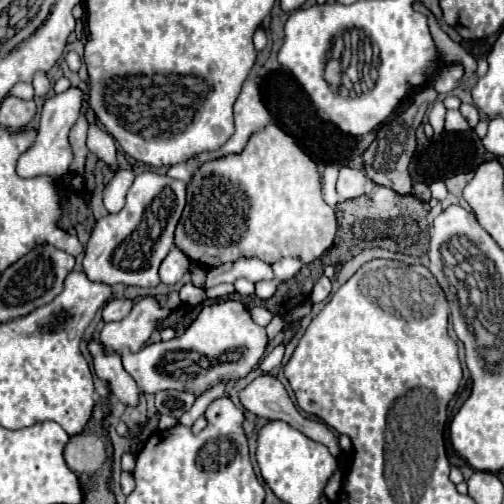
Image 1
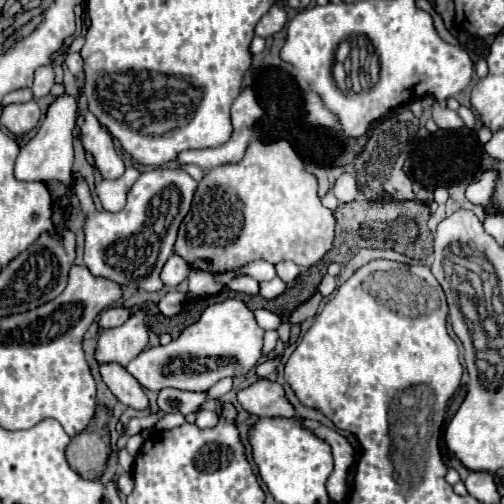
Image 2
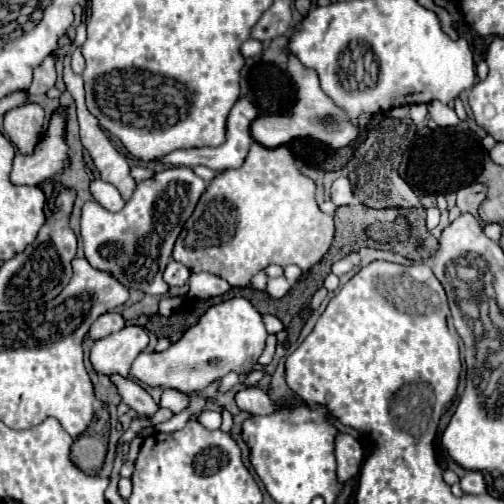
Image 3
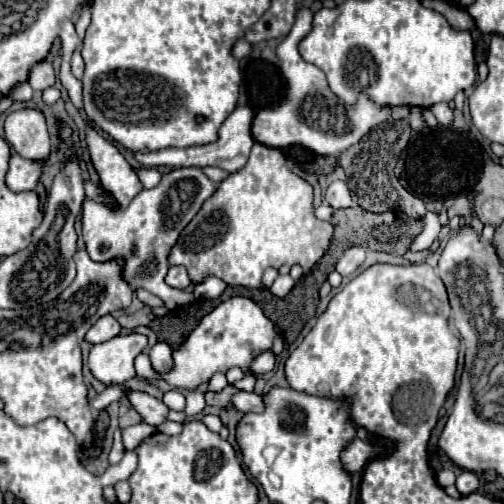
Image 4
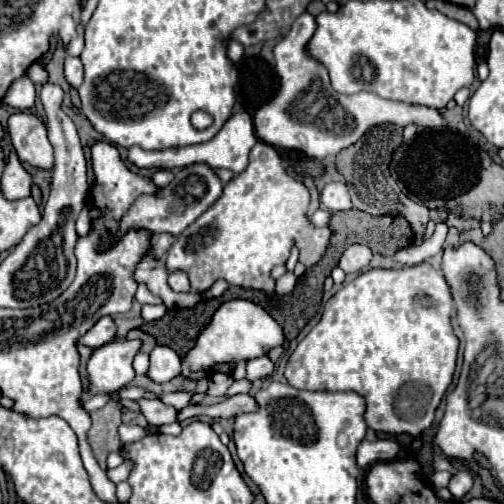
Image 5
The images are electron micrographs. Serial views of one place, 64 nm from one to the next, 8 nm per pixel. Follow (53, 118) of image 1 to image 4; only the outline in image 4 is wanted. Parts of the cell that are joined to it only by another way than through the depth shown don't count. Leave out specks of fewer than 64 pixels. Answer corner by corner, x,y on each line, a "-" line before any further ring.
14,154
9,160
6,184
14,192
34,190
40,176
44,174
44,168
46,168
46,162
42,162
42,160
24,160

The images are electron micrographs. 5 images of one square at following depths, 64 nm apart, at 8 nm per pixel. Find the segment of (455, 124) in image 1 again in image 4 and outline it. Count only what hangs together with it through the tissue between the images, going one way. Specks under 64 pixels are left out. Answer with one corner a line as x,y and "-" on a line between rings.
444,102
430,106
430,112
436,116
436,120
438,120
442,126
450,126
452,120
454,120
454,110
452,110
448,104
444,104

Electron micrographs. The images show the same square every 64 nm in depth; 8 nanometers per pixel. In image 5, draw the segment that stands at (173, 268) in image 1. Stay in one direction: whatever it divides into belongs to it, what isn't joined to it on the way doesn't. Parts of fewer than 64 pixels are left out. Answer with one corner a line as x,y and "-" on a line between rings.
182,270
170,272
170,276
168,276
168,286
170,286
174,292
188,292
188,290
190,290
188,276
186,276

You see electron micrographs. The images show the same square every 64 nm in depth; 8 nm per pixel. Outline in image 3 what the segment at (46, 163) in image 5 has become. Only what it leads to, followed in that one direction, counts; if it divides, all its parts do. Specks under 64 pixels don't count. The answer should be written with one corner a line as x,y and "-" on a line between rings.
24,104
4,114
4,130
22,154
30,154
44,130
44,110
38,104

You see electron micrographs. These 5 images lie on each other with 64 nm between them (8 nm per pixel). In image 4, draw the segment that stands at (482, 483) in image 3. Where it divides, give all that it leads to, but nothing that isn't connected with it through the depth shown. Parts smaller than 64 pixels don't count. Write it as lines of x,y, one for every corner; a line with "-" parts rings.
464,470
458,478
456,478
456,488
460,494
470,494
470,492
478,492
480,488
480,480
474,472

